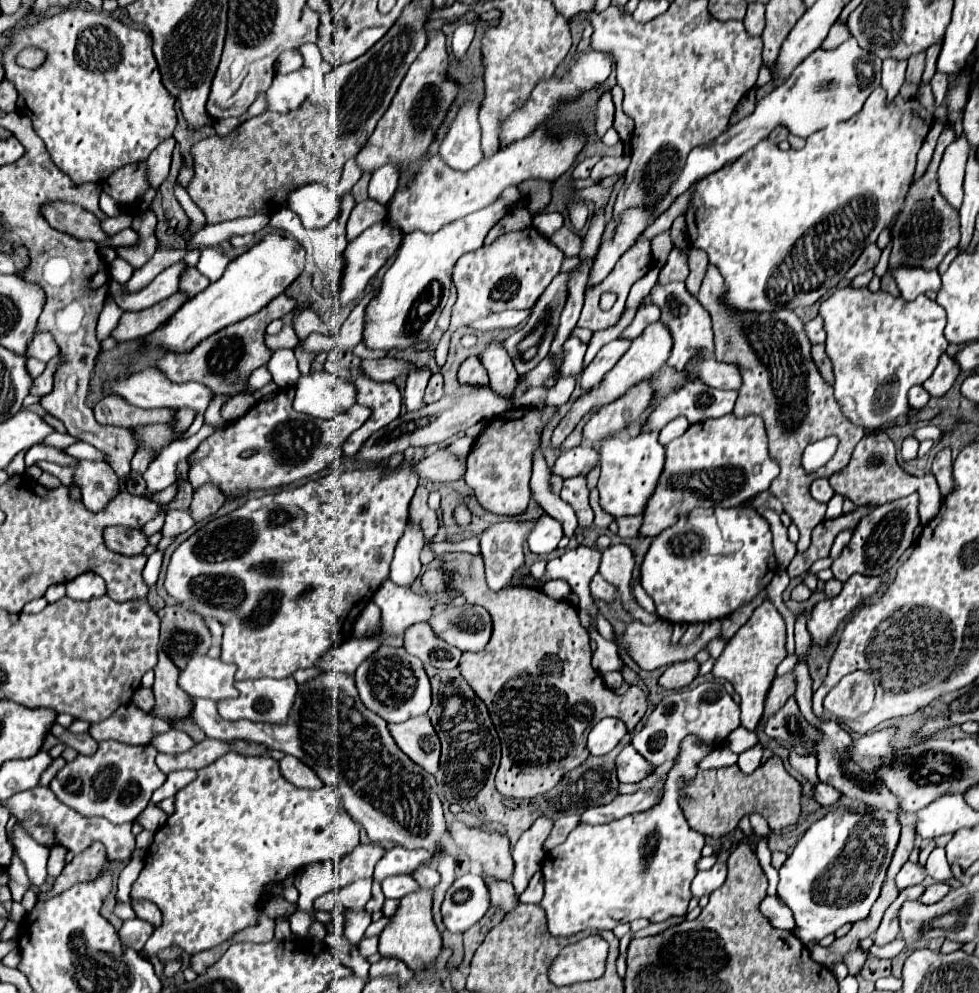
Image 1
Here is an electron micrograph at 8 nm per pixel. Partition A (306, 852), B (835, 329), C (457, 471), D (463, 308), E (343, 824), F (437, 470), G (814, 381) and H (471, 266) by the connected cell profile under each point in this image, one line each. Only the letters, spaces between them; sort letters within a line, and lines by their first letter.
A E
B
C F
D H
G

